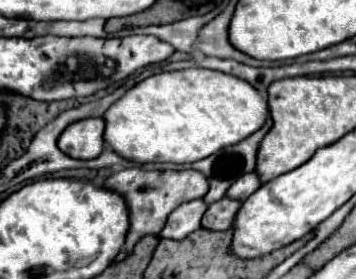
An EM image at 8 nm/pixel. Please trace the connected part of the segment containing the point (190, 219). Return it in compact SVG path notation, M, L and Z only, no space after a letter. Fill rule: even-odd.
M191 200L181 204L167 220L167 226L161 232L161 238L173 238L181 240L195 232L201 226L201 218L205 214L207 206L203 200Z

